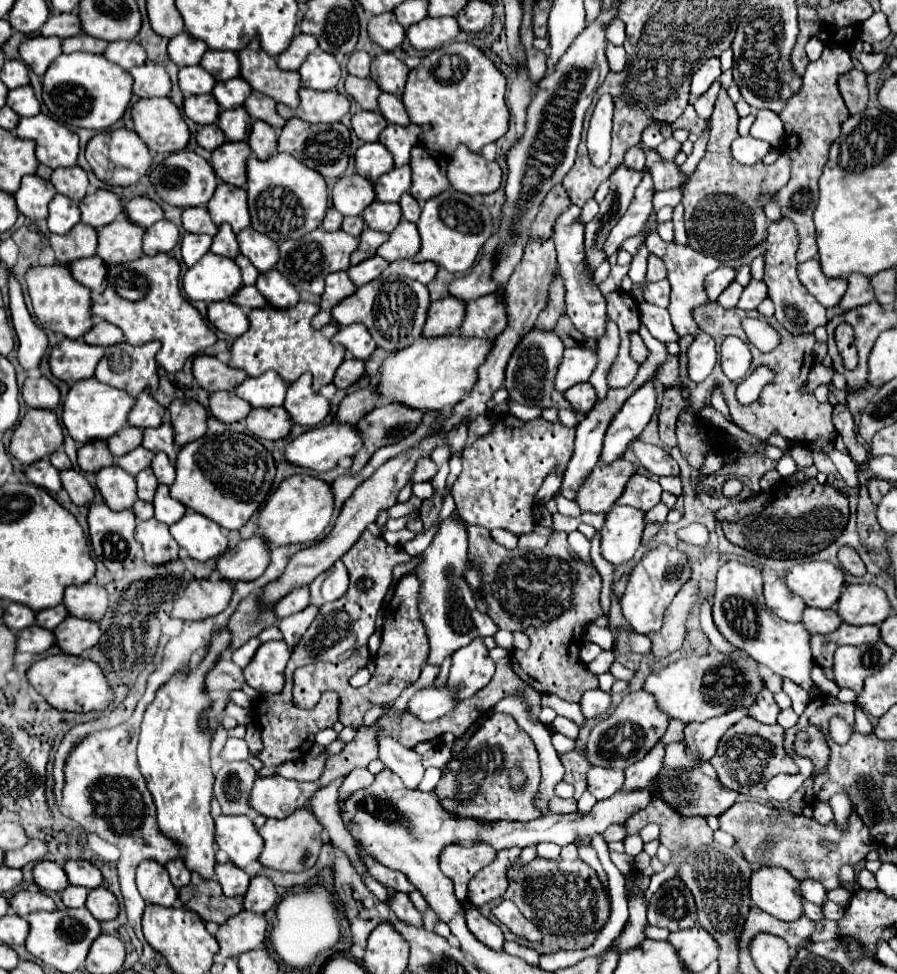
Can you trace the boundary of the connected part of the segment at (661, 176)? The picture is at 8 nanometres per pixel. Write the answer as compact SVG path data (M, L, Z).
M660 159L650 167L650 173L654 179L655 192L662 191L662 189L676 189L676 187L684 185L684 181L686 181L686 175L674 161Z

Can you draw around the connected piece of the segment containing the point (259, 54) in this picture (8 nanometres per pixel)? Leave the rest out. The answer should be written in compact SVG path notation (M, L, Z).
M258 37L246 49L238 51L238 59L240 75L252 85L252 89L272 97L276 103L284 103L292 109L298 107L300 73L278 69L276 59L262 51Z

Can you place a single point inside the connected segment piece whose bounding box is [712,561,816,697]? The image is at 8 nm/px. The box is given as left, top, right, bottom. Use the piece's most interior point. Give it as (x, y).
(739, 612)

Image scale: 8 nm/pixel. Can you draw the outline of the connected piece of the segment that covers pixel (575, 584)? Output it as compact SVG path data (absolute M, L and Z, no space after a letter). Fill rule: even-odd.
M466 525L466 529L468 529L468 535L470 535L468 557L470 557L474 563L478 563L480 569L482 569L482 573L484 573L484 597L486 597L488 607L490 607L490 617L494 619L494 623L496 623L500 629L522 631L522 633L526 633L526 635L530 637L530 649L528 649L528 651L522 651L522 653L520 653L520 659L518 659L518 661L514 659L514 663L512 663L516 675L518 675L522 681L526 681L526 683L536 683L536 685L532 685L532 687L536 687L538 693L554 693L554 695L558 695L560 699L564 699L564 701L572 701L572 703L578 703L584 691L588 691L588 689L598 689L598 675L594 675L594 673L586 667L586 663L580 659L580 645L582 645L584 629L586 629L588 621L594 621L596 617L604 615L604 611L602 611L602 607L600 607L602 577L600 577L600 573L598 573L592 565L586 565L586 563L584 563L576 553L572 555L572 549L570 549L570 545L568 545L568 533L564 533L564 531L556 531L556 533L552 535L552 539L548 541L548 545L546 545L544 549L538 549L538 551L520 551L520 549L512 549L512 551L508 551L508 549L504 549L504 547L500 547L498 543L492 541L488 529L474 527L474 525Z

